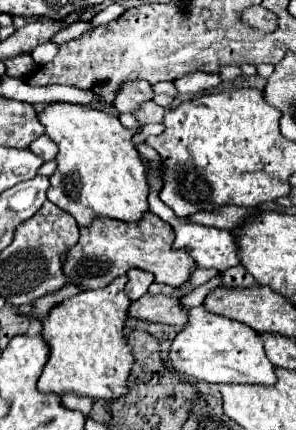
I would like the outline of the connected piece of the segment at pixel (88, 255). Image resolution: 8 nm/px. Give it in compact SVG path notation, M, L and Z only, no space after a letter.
M146 212L138 222L122 222L122 220L92 220L90 226L80 228L80 240L70 248L64 258L62 272L68 278L68 284L78 284L84 290L96 290L108 286L116 276L126 274L130 268L140 268L152 272L158 284L168 284L172 288L182 286L196 266L194 260L184 250L174 250L174 230L162 218L154 216L154 212Z

